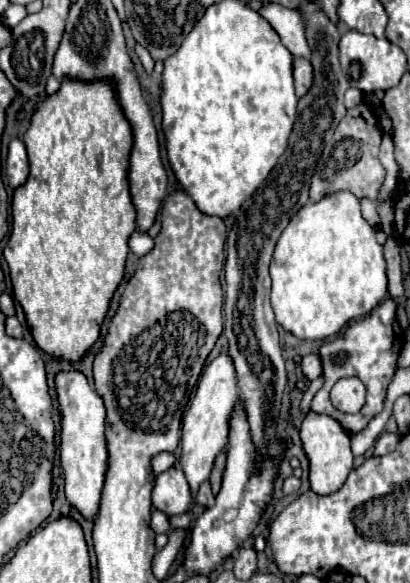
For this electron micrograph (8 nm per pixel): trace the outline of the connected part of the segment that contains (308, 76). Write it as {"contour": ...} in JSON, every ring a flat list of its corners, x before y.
{"contour":[[296,57,294,65,292,65,292,75,294,75,294,85,296,85,296,95,302,97,312,85,312,65,310,65,310,61]]}

